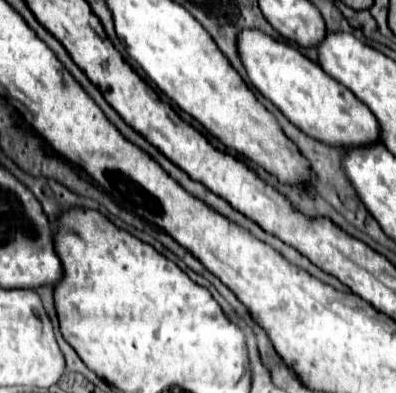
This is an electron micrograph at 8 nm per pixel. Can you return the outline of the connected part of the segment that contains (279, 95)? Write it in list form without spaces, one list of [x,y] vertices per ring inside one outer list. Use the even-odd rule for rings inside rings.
[[[243,29],[237,33],[237,51],[253,87],[283,111],[295,127],[303,129],[303,133],[339,147],[379,141],[379,123],[373,113],[351,91],[331,79],[317,63],[297,49],[259,29]]]

